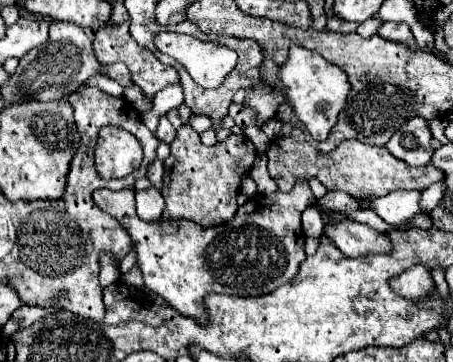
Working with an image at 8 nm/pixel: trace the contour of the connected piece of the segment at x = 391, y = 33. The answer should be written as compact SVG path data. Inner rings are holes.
M386 22L380 32L378 32L382 38L386 40L392 40L392 42L398 42L398 44L404 44L406 48L410 50L420 50L420 46L416 44L410 28L406 24L398 24L398 22Z

